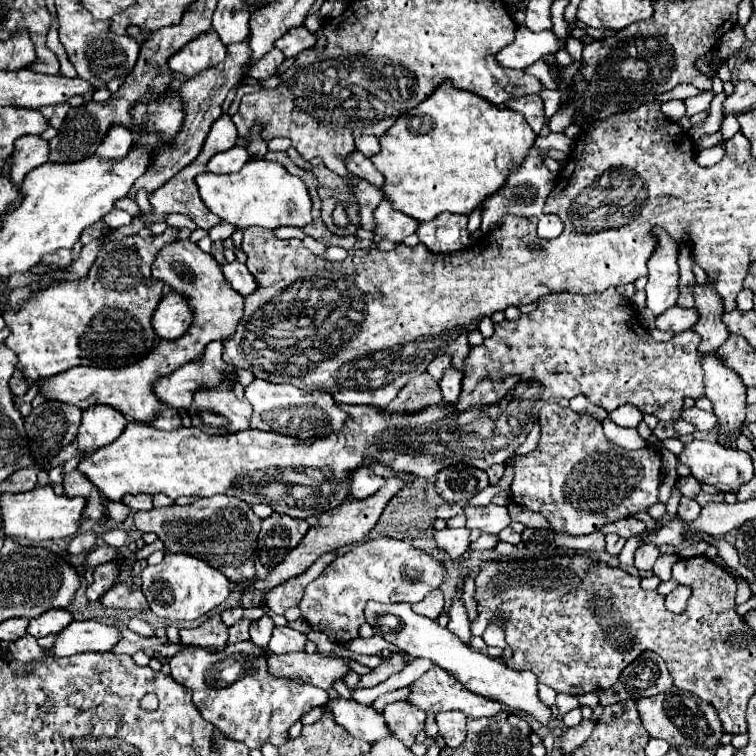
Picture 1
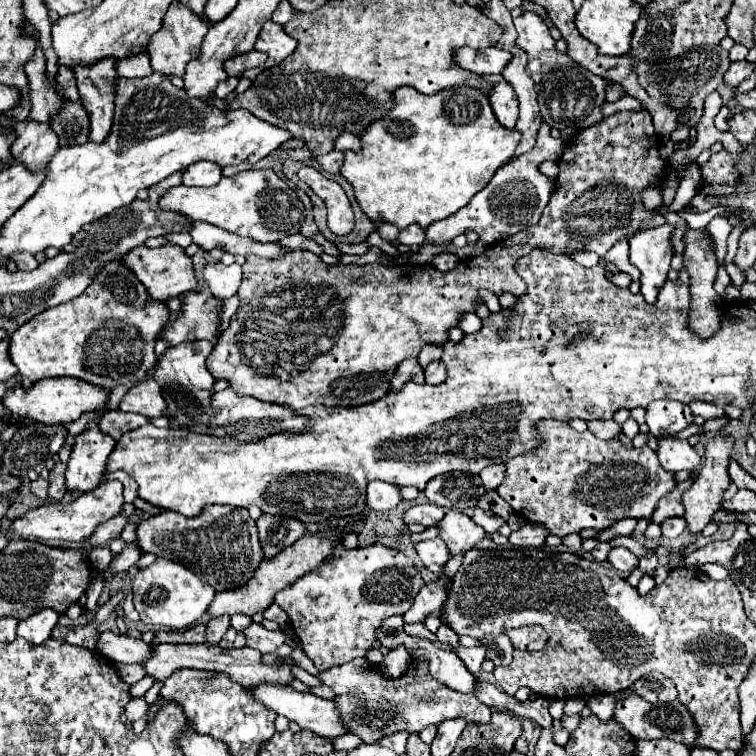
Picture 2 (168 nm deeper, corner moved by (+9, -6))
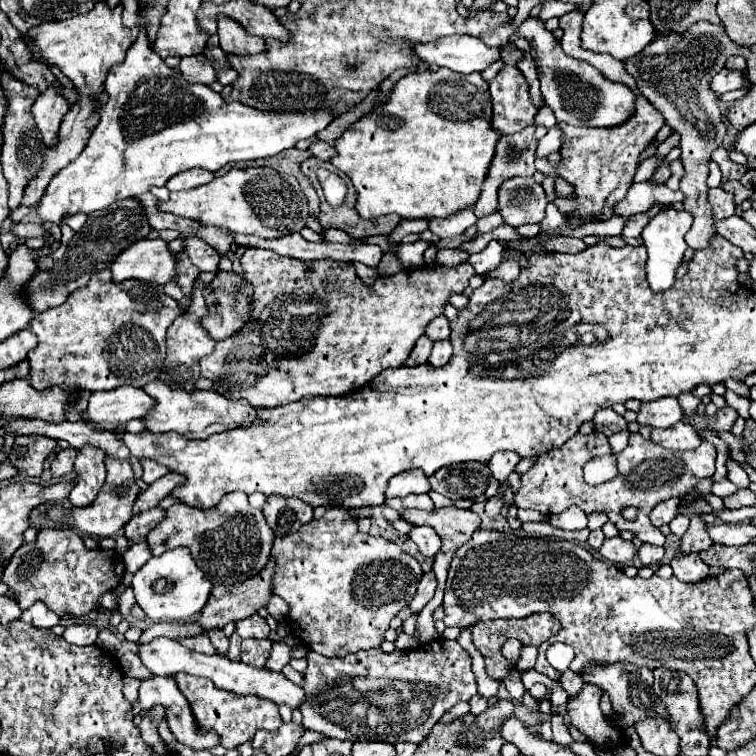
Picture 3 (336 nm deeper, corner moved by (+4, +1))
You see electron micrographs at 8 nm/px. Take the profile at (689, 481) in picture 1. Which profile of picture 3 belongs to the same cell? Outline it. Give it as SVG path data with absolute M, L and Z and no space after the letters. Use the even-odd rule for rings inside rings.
M671 497L663 503L659 503L653 511L651 511L651 523L655 527L661 527L661 525L667 525L669 521L673 521L673 517L679 515L679 497Z

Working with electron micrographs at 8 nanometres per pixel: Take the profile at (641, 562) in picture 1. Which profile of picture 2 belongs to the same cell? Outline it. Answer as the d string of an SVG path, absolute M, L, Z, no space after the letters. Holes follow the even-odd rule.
M614 546L608 554L608 562L622 574L630 574L638 564L638 558L624 546Z

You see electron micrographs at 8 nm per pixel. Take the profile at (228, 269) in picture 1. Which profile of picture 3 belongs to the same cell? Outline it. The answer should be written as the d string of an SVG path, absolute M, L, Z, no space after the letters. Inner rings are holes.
M189 237L185 241L185 253L193 261L193 265L199 267L199 271L217 271L219 253L199 237Z

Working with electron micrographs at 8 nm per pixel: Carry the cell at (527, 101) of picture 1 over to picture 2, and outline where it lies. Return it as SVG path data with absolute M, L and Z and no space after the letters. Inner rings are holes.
M506 80L498 82L494 88L492 88L492 94L490 94L490 106L494 110L494 116L496 120L512 130L516 126L516 120L518 120L518 98L516 98L516 92L514 88L510 88L510 84Z

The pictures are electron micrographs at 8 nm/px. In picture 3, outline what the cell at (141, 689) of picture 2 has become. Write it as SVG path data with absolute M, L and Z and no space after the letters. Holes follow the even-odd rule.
M125 677L123 679L123 695L125 695L125 699L129 701L129 703L135 703L137 701L137 689L139 689L139 685L141 685L141 681L139 679L133 679L133 677Z

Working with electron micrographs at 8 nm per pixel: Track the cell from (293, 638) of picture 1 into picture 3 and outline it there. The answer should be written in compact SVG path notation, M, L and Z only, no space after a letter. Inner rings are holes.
M251 615L251 617L247 617L247 619L241 619L241 621L235 623L235 627L237 627L237 633L239 633L243 639L247 639L247 637L269 639L269 633L271 633L267 621L265 621L263 617L259 617L259 615Z

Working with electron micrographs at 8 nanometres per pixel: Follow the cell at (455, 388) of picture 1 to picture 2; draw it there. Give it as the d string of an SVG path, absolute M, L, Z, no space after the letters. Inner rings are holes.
M434 360L426 368L426 382L428 384L442 384L446 380L446 366L442 360Z

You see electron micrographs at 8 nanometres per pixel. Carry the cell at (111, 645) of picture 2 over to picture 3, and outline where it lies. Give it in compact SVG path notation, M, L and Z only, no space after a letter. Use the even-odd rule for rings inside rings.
M155 639L151 641L149 645L139 645L139 659L143 661L143 665L155 673L155 675L167 675L167 677L173 677L175 673L191 673L195 677L207 677L211 679L219 689L225 689L225 691L233 691L233 693L239 693L239 695L255 695L255 697L261 697L261 699L269 699L277 705L289 705L291 709L297 709L301 703L303 703L303 687L291 683L283 673L275 673L275 671L269 671L269 669L255 669L251 665L245 665L241 661L231 661L229 657L225 655L203 655L203 653L195 653L191 649L185 649L181 643L177 641L171 641L171 639Z

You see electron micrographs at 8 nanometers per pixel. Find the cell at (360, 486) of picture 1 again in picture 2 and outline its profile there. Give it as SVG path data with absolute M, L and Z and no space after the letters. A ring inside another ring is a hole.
M370 482L368 484L368 508L372 510L390 510L402 502L400 486L386 482Z

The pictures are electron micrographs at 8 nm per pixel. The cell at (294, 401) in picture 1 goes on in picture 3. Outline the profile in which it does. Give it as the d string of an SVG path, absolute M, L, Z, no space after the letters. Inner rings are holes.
M151 381L143 387L155 401L157 405L145 415L145 427L151 433L167 433L175 431L187 439L207 439L209 435L221 433L221 431L231 431L237 427L251 427L255 421L259 421L253 405L247 405L243 399L227 399L221 393L215 391L193 391L187 393L183 389L171 389L161 381Z

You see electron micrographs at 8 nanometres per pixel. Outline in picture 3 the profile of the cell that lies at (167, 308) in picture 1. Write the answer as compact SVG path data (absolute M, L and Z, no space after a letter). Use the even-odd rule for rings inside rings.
M219 271L215 279L203 289L203 297L209 307L209 315L203 317L201 325L211 339L223 341L237 333L249 319L249 295L251 285L237 277L233 271Z

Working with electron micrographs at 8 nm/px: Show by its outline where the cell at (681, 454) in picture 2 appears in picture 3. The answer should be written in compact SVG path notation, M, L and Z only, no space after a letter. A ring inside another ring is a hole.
M679 421L671 429L653 429L651 441L665 449L691 451L691 449L697 449L703 439L699 437L699 433L695 433L695 429L691 429L691 425Z

